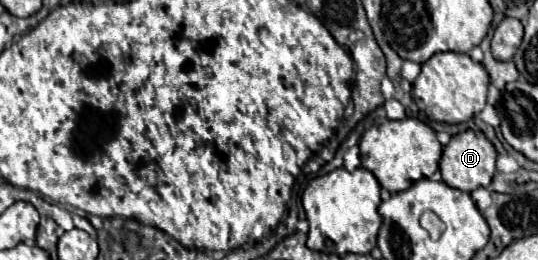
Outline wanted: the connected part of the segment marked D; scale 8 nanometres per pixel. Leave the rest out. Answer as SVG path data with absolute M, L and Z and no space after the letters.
M466 129L450 139L450 143L442 151L440 159L440 173L442 181L450 187L456 187L460 191L474 191L476 187L488 187L494 173L496 173L496 149L494 145L484 137L482 131Z

